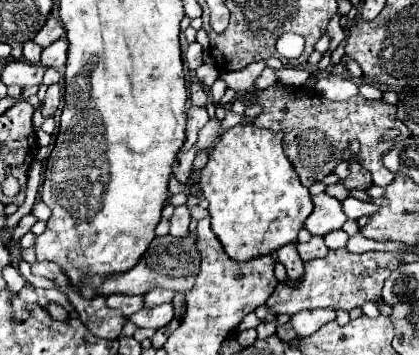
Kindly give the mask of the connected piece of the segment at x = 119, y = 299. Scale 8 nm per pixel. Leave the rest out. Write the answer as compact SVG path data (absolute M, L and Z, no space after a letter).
M114 294L106 298L106 304L110 308L118 308L126 318L132 316L134 312L142 310L142 296L124 296L124 294Z

